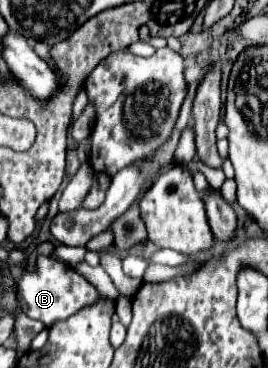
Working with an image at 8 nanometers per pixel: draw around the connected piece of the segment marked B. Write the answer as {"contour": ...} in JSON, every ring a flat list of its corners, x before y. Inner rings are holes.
{"contour":[[39,256,35,272,23,272,17,284,17,300,19,308,33,320,43,322,45,326,51,326,57,320,65,320,77,310,81,310,87,304,93,304,99,298,99,292,95,286,91,286,79,272,75,272,71,266,57,262,51,256]]}

